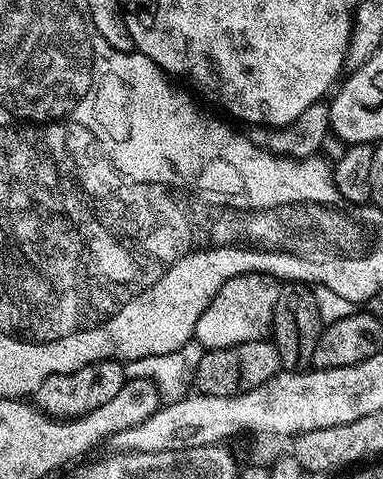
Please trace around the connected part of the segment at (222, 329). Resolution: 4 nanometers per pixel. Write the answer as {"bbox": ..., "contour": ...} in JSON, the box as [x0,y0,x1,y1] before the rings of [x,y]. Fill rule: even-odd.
{"bbox":[193,273,282,349],"contour":[[[244,273],[235,275],[215,291],[215,299],[207,303],[207,311],[199,315],[193,336],[201,349],[226,349],[239,343],[264,341],[273,328],[275,299],[279,299],[282,282],[269,273]]]}

